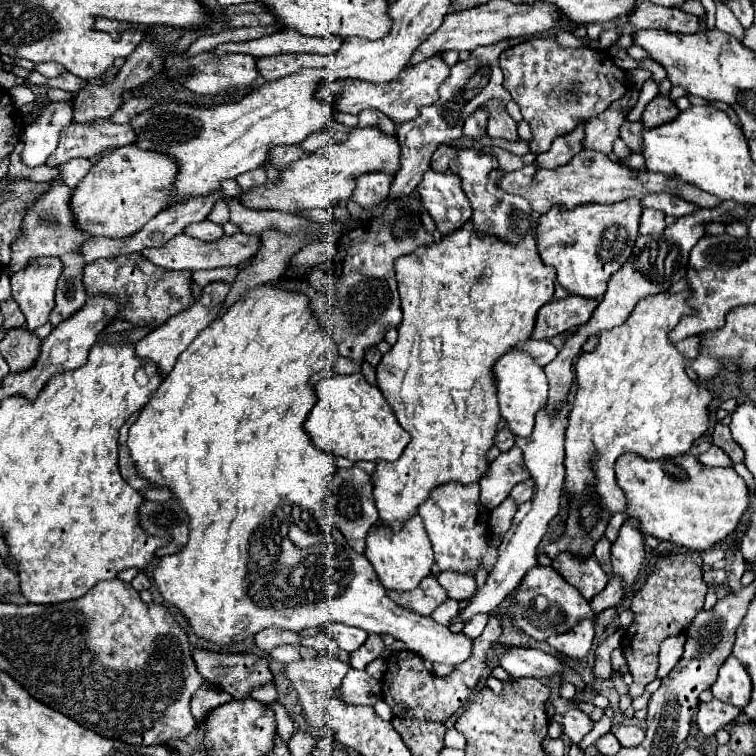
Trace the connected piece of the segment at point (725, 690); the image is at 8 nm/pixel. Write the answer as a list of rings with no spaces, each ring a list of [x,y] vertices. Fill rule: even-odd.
[[[730,656],[720,668],[718,678],[710,690],[714,692],[714,698],[744,708],[752,694],[752,680],[748,672],[740,666],[740,662],[734,656]]]

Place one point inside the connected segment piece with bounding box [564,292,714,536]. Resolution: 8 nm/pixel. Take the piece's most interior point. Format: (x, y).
(632, 393)

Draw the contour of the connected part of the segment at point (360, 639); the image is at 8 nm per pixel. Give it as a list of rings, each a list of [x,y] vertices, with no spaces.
[[[332,622],[328,626],[324,624],[322,628],[338,642],[340,650],[346,650],[346,652],[358,650],[366,642],[366,638],[368,638],[368,634],[364,630],[348,626],[348,624],[340,624],[340,622]]]

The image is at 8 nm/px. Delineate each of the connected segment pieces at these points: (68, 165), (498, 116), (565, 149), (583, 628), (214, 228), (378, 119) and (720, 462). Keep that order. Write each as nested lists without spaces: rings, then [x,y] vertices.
[[[72,158],[68,162],[64,162],[62,166],[58,166],[60,170],[60,176],[62,176],[62,182],[68,184],[70,188],[74,188],[90,170],[90,162],[86,158]]]
[[[488,100],[484,106],[490,112],[490,120],[487,124],[488,138],[512,138],[514,142],[520,140],[516,132],[518,124],[508,116],[506,108],[498,100]]]
[[[582,124],[576,126],[576,132],[570,132],[566,136],[560,136],[552,142],[552,148],[544,154],[538,154],[536,158],[536,166],[538,168],[556,168],[560,164],[566,164],[572,156],[576,156],[576,152],[580,152],[580,140],[584,138],[582,132]]]
[[[584,620],[584,624],[578,624],[574,628],[574,632],[550,636],[546,642],[550,648],[558,650],[568,658],[584,658],[592,648],[592,640],[594,640],[594,624],[590,620]]]
[[[202,220],[202,222],[188,224],[188,226],[184,228],[184,232],[186,232],[188,236],[194,236],[194,238],[204,240],[204,242],[214,242],[214,240],[218,240],[218,238],[224,236],[222,226],[210,222],[210,220]]]
[[[368,108],[368,110],[358,114],[358,126],[362,126],[362,128],[364,126],[380,126],[384,132],[390,132],[390,128],[394,128],[392,122],[390,124],[384,122],[384,114],[382,112],[372,110],[372,108]]]
[[[712,446],[708,452],[698,456],[700,464],[704,466],[732,466],[732,460],[726,456],[724,450],[720,450],[718,446]]]

